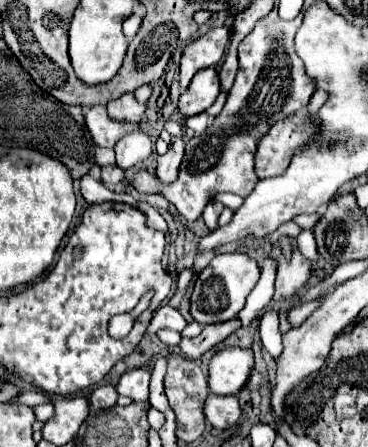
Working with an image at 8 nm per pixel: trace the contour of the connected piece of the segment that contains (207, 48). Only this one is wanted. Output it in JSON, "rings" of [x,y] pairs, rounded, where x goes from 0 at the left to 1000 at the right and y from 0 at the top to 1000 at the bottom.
{"rings":[[[617,60],[568,65],[552,83],[519,92],[492,123],[492,195],[503,199],[535,159],[584,150],[611,123],[617,96],[622,96]]]}

